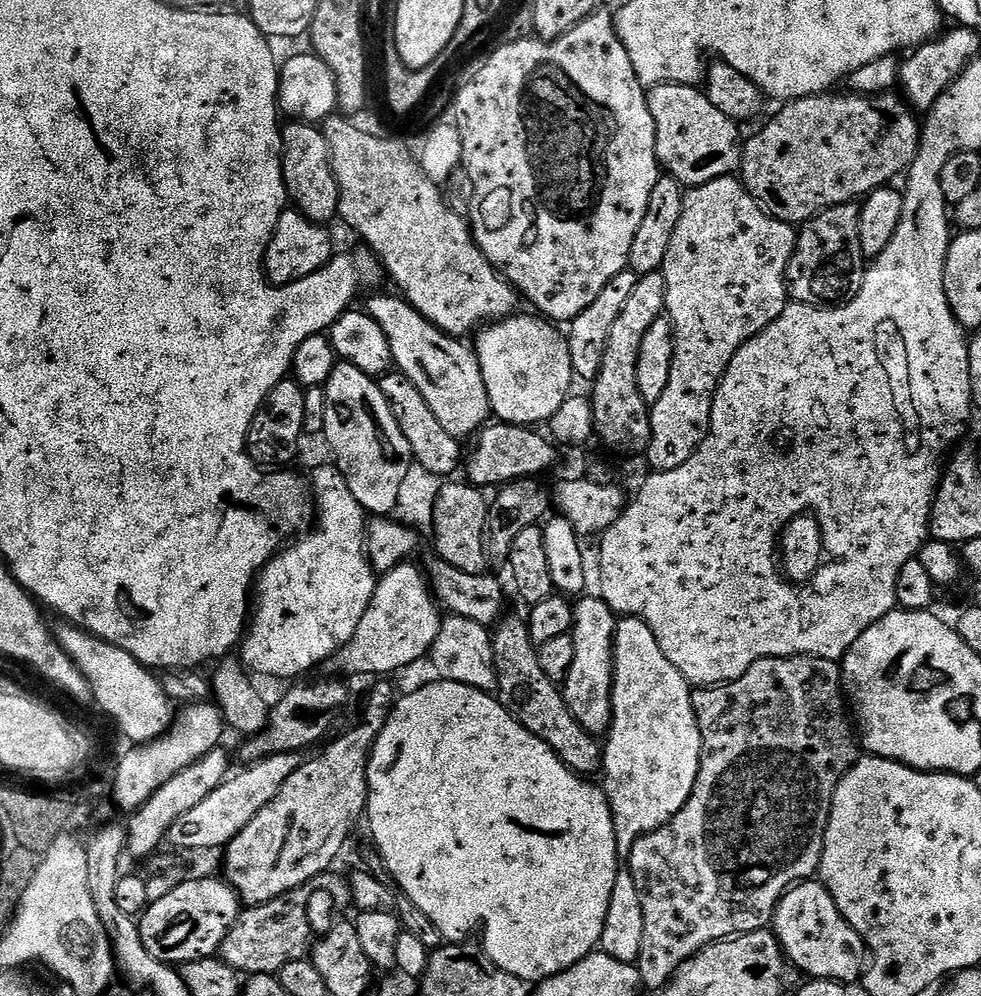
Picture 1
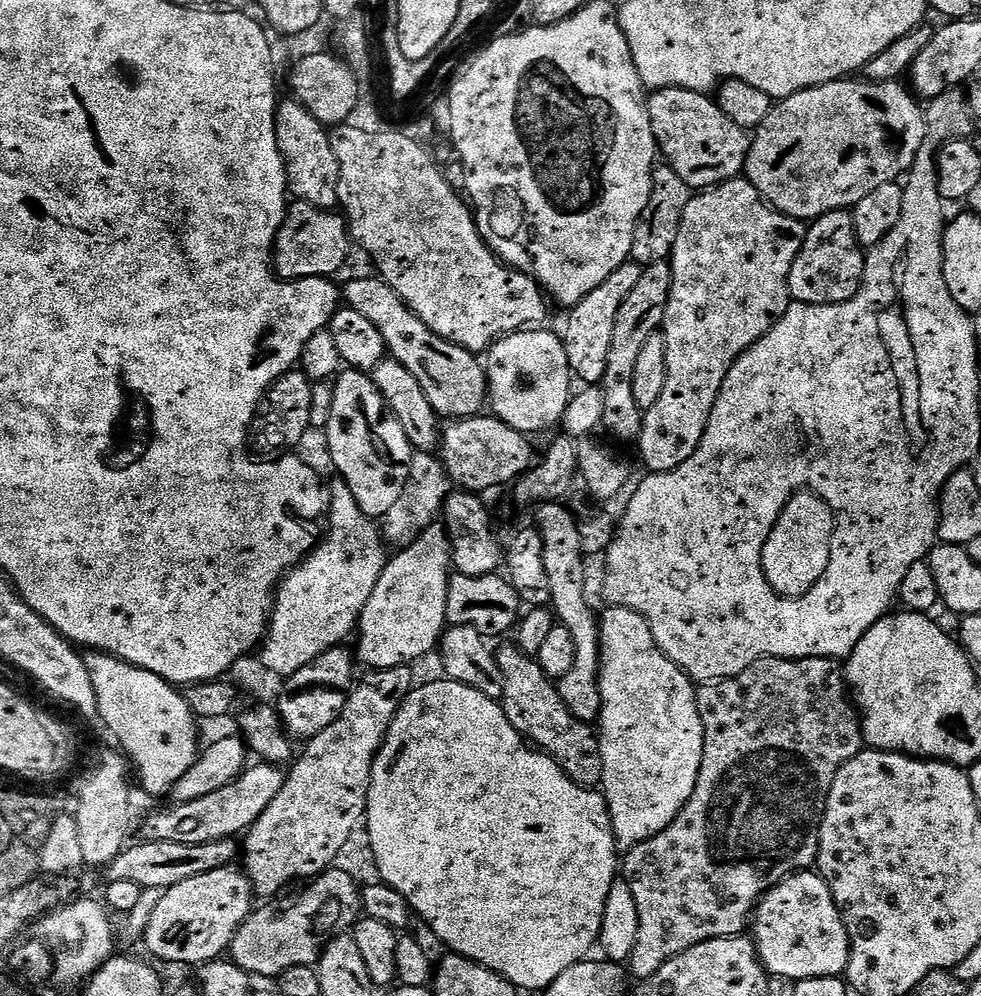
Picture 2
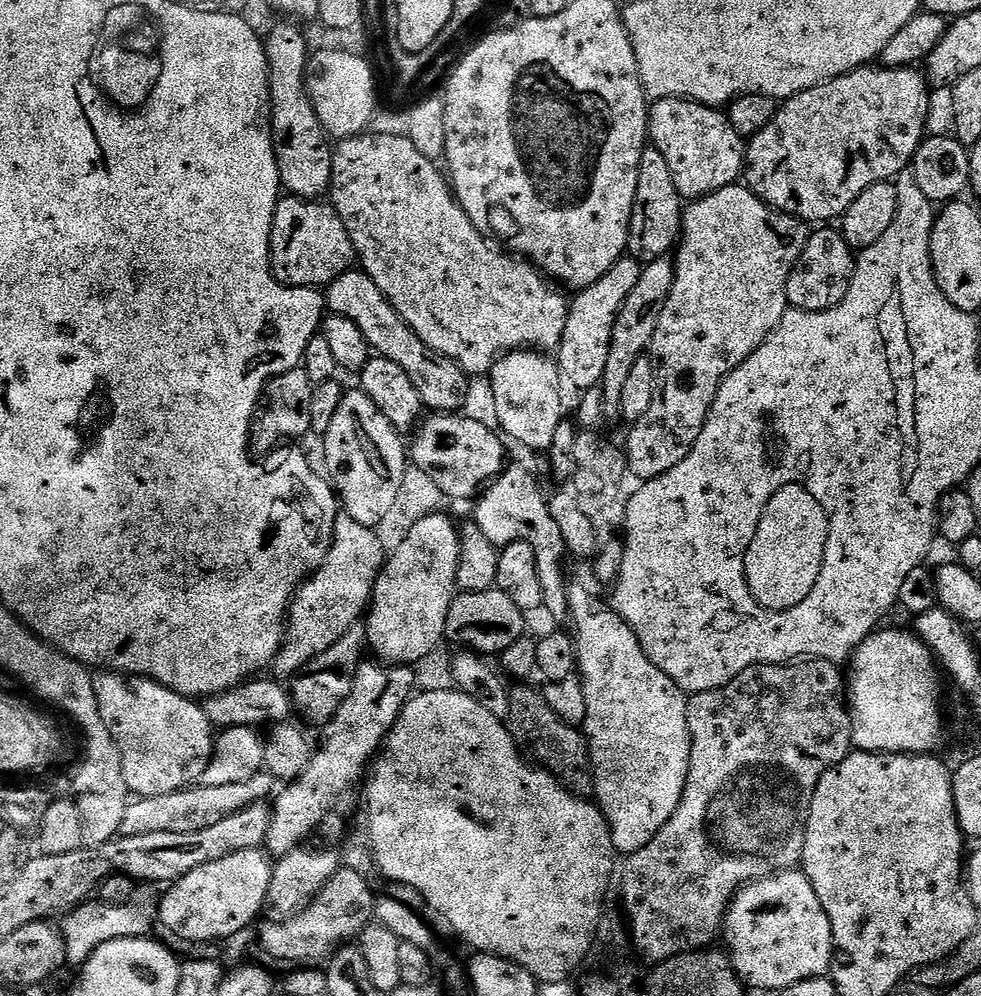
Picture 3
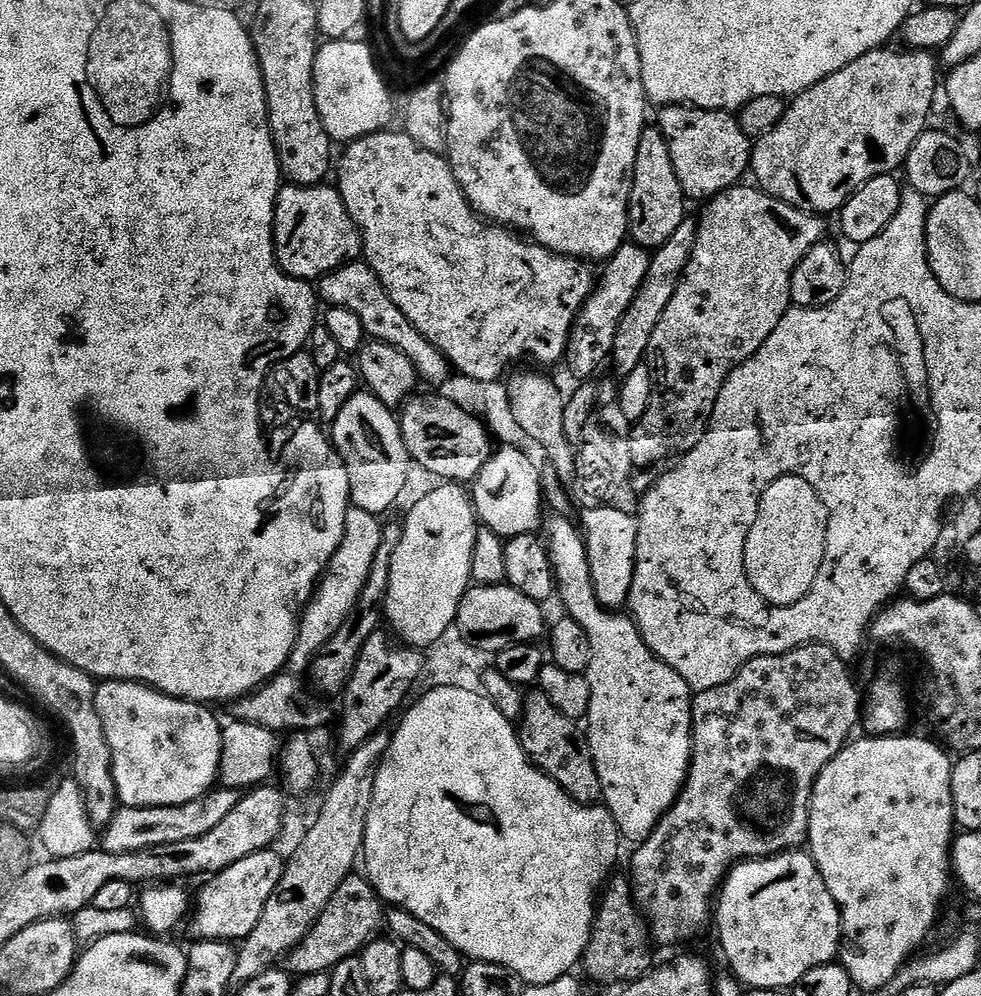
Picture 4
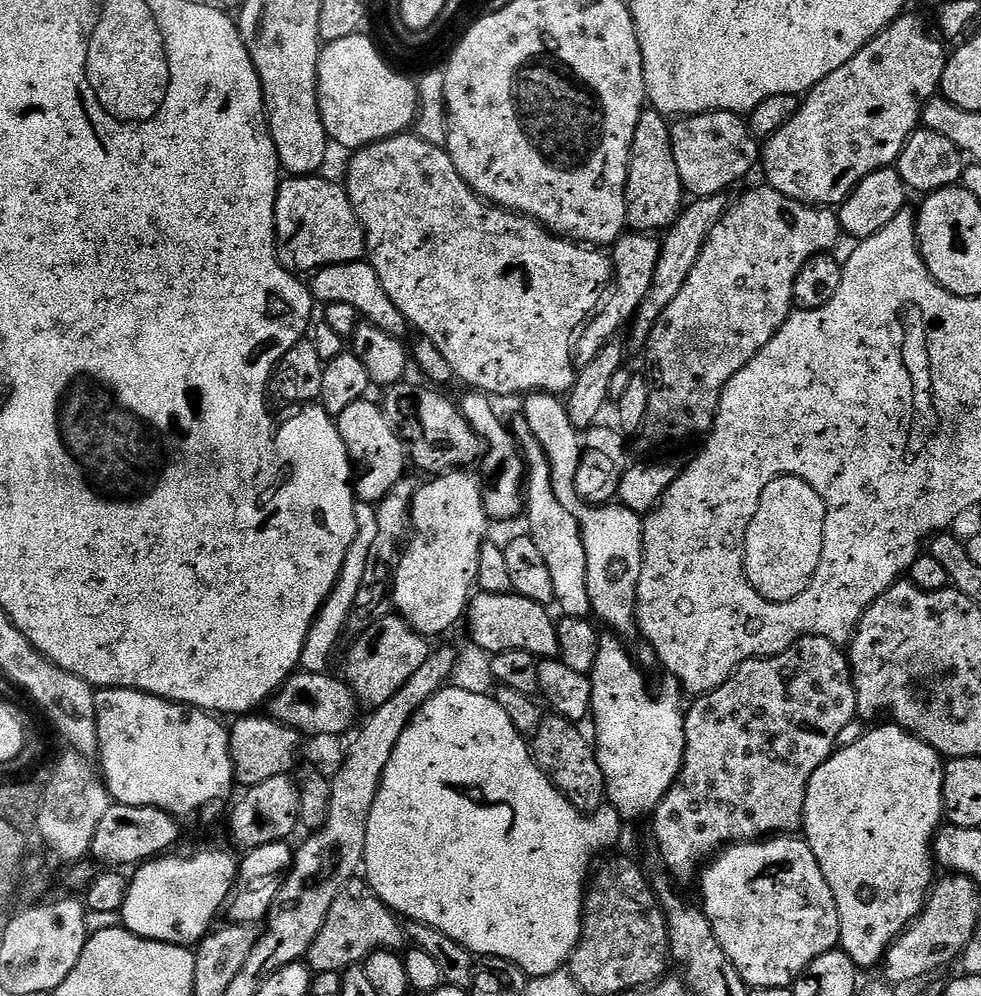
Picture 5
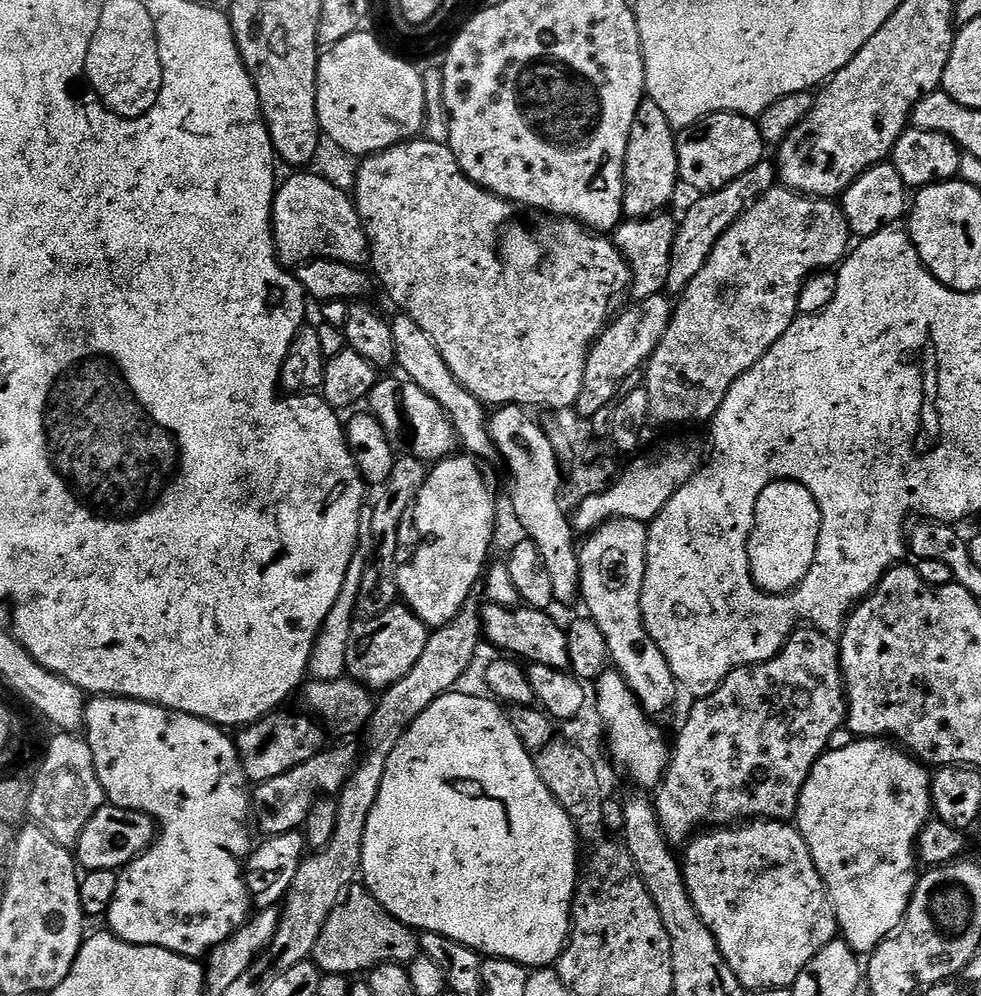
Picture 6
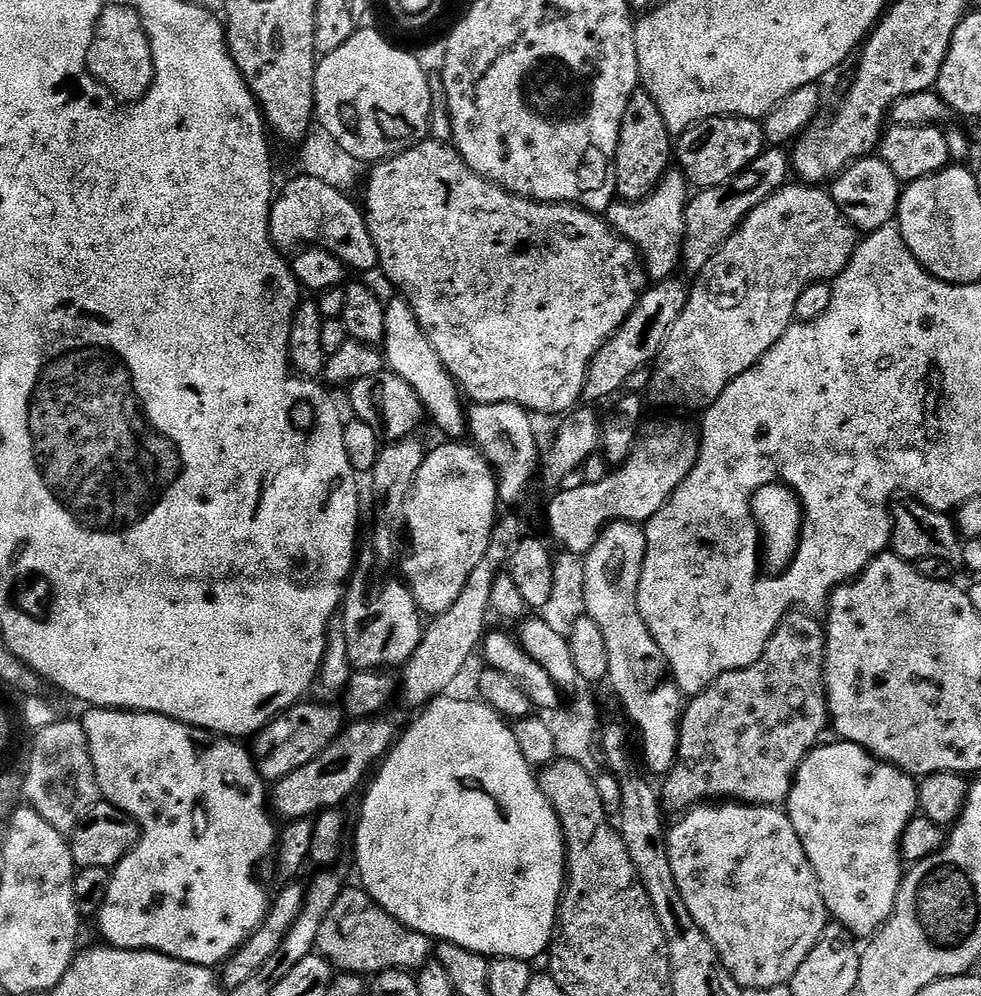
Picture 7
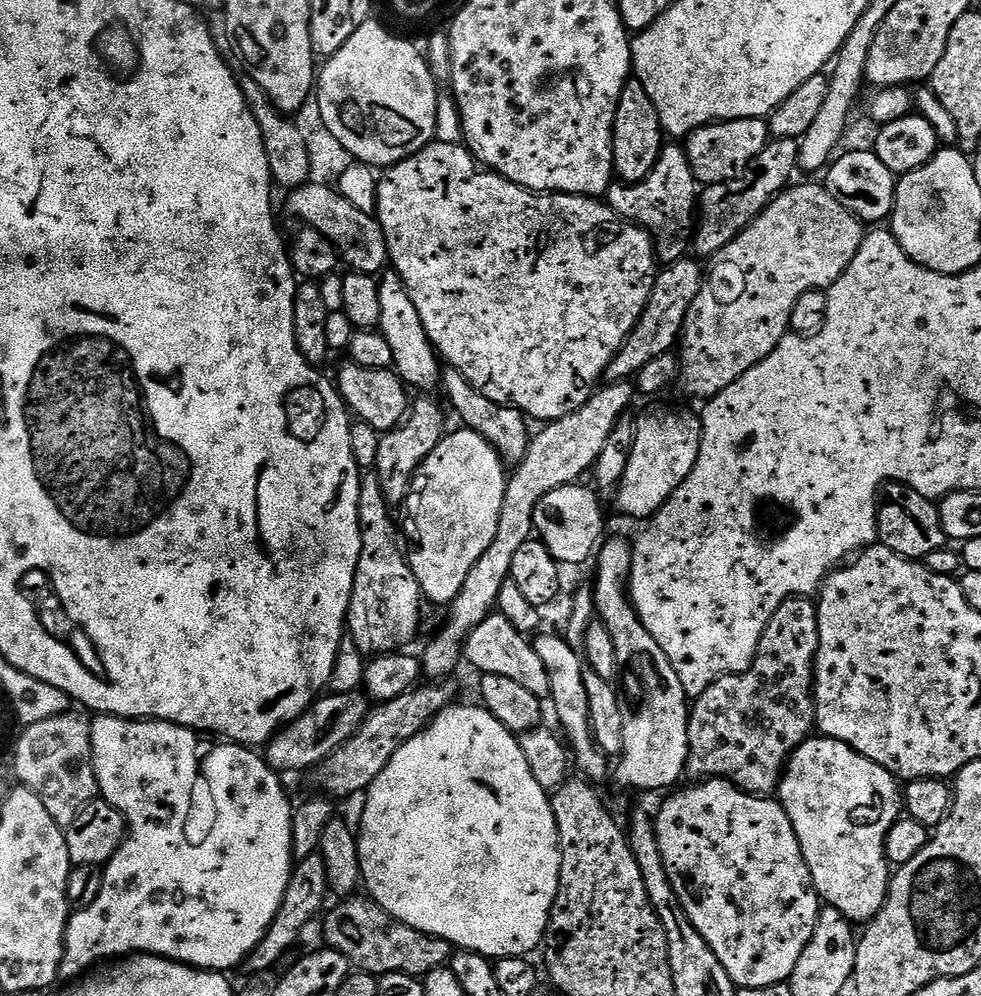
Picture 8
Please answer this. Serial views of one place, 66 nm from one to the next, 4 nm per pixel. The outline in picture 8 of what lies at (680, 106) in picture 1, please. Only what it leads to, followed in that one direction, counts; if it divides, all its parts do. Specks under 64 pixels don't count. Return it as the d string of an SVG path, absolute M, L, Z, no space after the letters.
M764 118L718 120L715 124L696 128L686 138L686 151L697 185L707 186L735 180L747 170L750 162L754 162L754 158L758 158L758 154L762 154L769 139L768 121Z

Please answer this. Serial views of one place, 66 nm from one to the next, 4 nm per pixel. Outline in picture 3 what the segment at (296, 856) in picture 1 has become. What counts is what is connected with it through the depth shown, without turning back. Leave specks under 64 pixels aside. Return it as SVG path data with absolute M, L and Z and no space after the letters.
M376 658L365 659L350 694L346 694L346 702L342 702L342 706L338 706L338 714L323 725L321 748L319 744L306 770L302 770L298 779L281 787L284 789L280 797L278 792L276 804L271 805L272 821L266 848L273 857L289 856L296 848L307 845L312 832L318 831L324 823L332 824L351 810L356 787L359 784L361 787L370 765L384 746L384 739L416 691L415 667L389 664Z

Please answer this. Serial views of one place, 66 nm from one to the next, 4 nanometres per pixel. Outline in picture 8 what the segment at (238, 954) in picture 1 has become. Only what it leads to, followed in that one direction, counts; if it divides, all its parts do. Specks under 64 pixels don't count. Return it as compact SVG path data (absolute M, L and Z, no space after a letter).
M356 894L337 904L340 904L337 908L327 909L328 917L327 912L323 917L323 943L338 950L353 969L371 972L377 978L391 972L405 972L423 978L430 970L445 967L454 955L453 945L448 941L398 922L367 895Z

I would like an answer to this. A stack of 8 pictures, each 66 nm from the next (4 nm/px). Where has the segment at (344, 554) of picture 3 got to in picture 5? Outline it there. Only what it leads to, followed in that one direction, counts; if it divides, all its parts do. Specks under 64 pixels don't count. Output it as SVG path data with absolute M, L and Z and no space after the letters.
M363 502L356 505L356 537L346 554L346 562L340 571L338 582L328 596L328 601L320 608L316 620L312 624L310 634L306 638L306 646L302 650L300 668L305 672L329 671L328 663L332 660L332 651L340 644L340 635L345 635L348 619L354 606L354 598L358 598L358 586L362 586L362 574L366 574L366 558L370 558L370 546L374 546L374 537L378 534L378 518L373 505Z

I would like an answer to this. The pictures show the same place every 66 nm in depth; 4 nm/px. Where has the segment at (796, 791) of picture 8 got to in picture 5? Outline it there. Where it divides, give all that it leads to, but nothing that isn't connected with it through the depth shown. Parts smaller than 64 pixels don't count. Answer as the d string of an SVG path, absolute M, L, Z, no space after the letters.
M891 722L881 723L873 732L857 738L853 744L845 743L837 747L832 757L810 778L806 786L806 802L804 803L804 822L802 825L803 839L807 840L810 850L814 850L814 858L830 886L830 894L834 894L834 902L838 906L838 918L840 919L840 942L839 947L856 963L857 969L872 968L883 961L884 955L897 936L904 933L904 929L916 919L924 910L924 901L928 899L929 891L934 883L932 868L934 869L934 857L932 854L932 841L935 840L937 832L942 827L944 814L944 766L945 761L939 752L918 737L909 734L905 728Z

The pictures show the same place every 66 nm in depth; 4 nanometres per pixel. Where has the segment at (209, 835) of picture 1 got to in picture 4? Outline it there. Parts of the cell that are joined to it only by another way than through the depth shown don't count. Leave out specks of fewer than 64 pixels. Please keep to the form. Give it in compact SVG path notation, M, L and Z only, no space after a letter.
M217 787L194 802L186 802L178 806L162 806L161 808L125 808L117 807L114 818L103 825L102 848L110 854L126 854L146 850L154 846L166 846L170 842L186 842L190 838L202 838L202 834L210 834L234 806L238 806L241 793L234 788Z

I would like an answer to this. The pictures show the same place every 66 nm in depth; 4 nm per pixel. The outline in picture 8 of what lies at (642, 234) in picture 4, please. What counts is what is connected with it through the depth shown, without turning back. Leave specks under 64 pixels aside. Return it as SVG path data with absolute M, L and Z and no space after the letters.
M629 78L622 90L622 98L618 98L618 110L614 114L614 130L612 131L612 166L615 175L625 184L637 184L642 182L654 170L654 166L660 157L660 151L664 149L666 133L660 119L658 110L654 110L654 102L650 102L650 94L642 86L642 82L635 78Z

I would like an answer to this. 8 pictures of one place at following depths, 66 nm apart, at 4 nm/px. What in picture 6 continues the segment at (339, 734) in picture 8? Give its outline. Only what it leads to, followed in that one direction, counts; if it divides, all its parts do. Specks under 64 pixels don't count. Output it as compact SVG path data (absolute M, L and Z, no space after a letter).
M292 712L286 713L285 716L280 715L265 716L262 720L241 727L238 732L240 737L235 737L236 753L240 755L244 772L253 785L266 782L270 778L278 778L286 774L286 770L302 766L302 762L314 758L317 752L321 751L322 728L315 719L305 718L303 715L295 716Z

